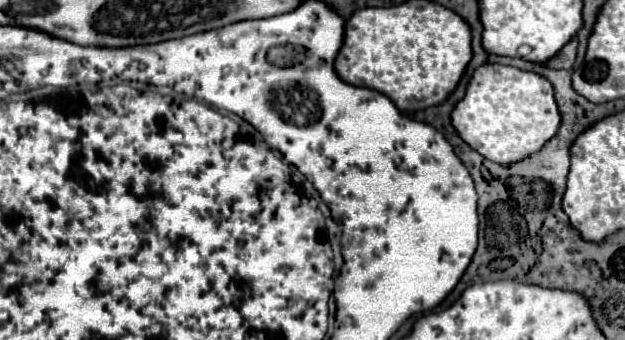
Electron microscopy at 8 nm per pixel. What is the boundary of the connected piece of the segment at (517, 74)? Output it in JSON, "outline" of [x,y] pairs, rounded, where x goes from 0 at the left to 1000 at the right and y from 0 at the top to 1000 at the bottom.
{"outline":[[[774,185],[758,209],[746,279],[730,303],[723,368],[758,444],[790,479],[810,485],[864,444],[890,397],[896,326],[886,297],[886,256],[874,226],[826,197]]]}

